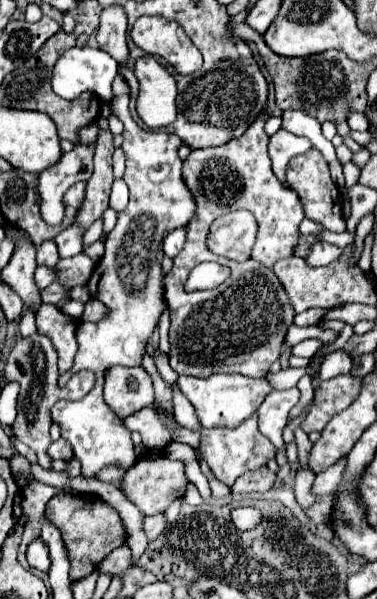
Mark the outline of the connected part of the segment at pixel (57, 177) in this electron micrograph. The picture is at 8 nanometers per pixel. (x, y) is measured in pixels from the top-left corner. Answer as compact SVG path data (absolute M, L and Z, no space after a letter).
M77 145L71 153L63 153L57 165L39 175L41 219L47 225L59 225L65 217L63 195L79 181L89 181L93 175L93 151L95 145Z

